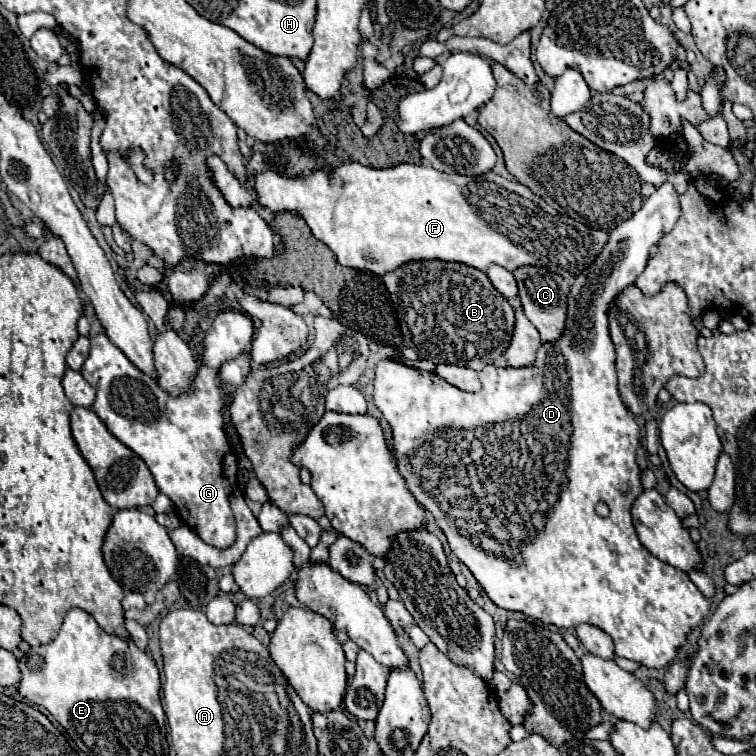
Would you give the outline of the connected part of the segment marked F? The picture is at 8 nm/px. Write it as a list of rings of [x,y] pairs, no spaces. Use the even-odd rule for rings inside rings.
[[[215,154],[207,158],[207,168],[211,172],[211,182],[225,196],[229,206],[261,206],[271,212],[297,212],[305,218],[313,236],[335,252],[341,266],[369,270],[377,276],[385,276],[385,272],[393,272],[401,264],[409,264],[409,260],[445,260],[461,262],[481,272],[487,272],[491,264],[499,264],[509,272],[523,264],[531,264],[569,278],[579,276],[597,258],[607,242],[607,232],[587,228],[585,224],[559,214],[527,186],[519,184],[517,180],[507,180],[495,172],[481,176],[461,176],[445,174],[423,164],[371,168],[347,160],[331,168],[315,168],[307,176],[285,176],[273,170],[265,170],[255,172],[253,176],[245,176],[245,180],[237,180],[237,176],[229,172],[227,164]]]

